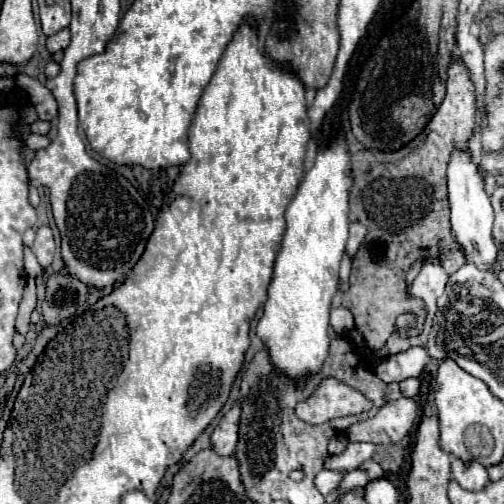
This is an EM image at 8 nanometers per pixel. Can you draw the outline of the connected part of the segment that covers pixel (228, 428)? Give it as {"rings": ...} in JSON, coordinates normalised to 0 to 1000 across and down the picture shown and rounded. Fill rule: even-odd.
{"rings":[[[462,806],[435,837],[435,845],[423,853],[419,861],[419,881],[423,893],[435,905],[458,905],[466,897],[466,881],[470,881],[470,853],[474,853],[474,821],[478,810]]]}

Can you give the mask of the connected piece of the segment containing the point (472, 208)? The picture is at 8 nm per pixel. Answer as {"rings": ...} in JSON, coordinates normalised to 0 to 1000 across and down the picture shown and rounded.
{"rings":[[[903,294],[891,313],[887,329],[887,389],[891,389],[891,409],[895,409],[895,464],[899,472],[919,488],[927,508],[954,532],[970,536],[982,528],[986,512],[986,484],[978,480],[974,452],[978,452],[978,413],[970,401],[970,389],[962,381],[962,361],[958,345],[938,321],[938,310],[931,298],[911,298]]]}

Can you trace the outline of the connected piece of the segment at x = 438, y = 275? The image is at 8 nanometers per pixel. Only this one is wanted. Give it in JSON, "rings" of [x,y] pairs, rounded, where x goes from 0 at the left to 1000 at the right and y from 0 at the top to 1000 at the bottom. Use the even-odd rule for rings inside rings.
{"rings":[[[843,524],[839,528],[839,536],[827,544],[827,552],[815,560],[815,567],[812,567],[812,579],[819,583],[819,587],[831,587],[831,591],[839,591],[843,595],[843,603],[847,603],[847,615],[851,615],[851,631],[859,631],[863,627],[863,619],[867,619],[867,607],[863,607],[863,599],[867,599],[867,591],[879,583],[879,575],[883,575],[883,563],[887,563],[887,540],[879,536],[879,528],[871,528],[871,524]]]}

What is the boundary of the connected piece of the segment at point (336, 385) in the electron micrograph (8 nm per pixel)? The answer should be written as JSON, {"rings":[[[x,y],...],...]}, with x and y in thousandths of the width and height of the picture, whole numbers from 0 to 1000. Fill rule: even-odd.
{"rings":[[[649,746],[613,790],[589,802],[589,813],[613,813],[621,821],[716,821],[736,806],[740,798],[720,778],[661,746]]]}

